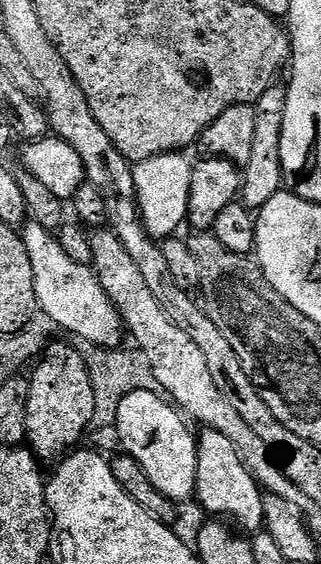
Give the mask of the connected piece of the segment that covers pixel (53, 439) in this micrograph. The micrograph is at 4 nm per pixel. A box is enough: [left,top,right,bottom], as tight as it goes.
[27,340,96,459]

